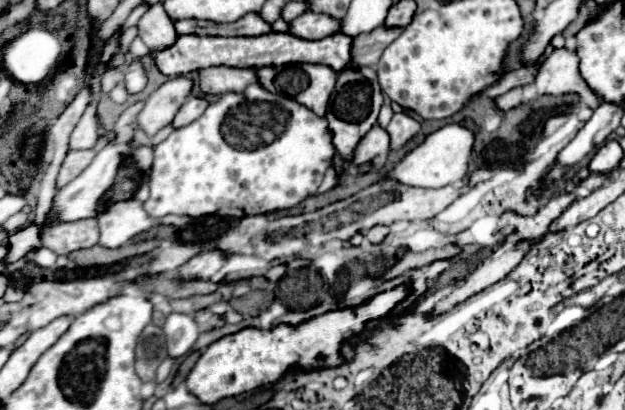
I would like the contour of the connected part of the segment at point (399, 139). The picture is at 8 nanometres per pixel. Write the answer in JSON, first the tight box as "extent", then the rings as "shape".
{"extent":[387,112,419,148],"shape":[[[401,112],[391,118],[387,132],[391,136],[391,148],[401,148],[409,138],[413,138],[419,132],[419,122],[409,114]]]}

